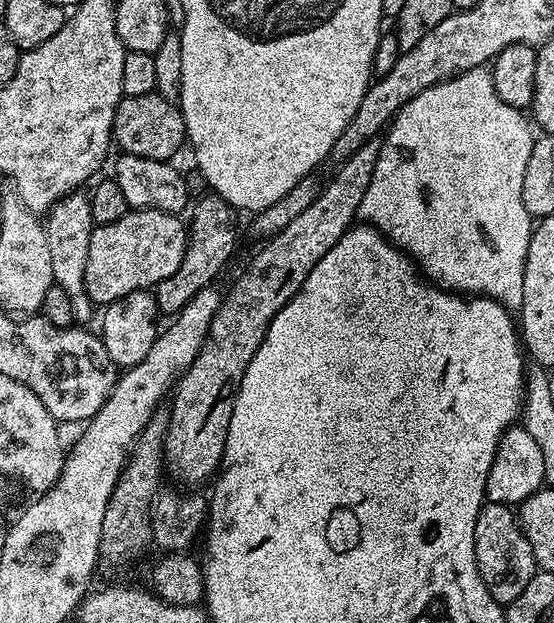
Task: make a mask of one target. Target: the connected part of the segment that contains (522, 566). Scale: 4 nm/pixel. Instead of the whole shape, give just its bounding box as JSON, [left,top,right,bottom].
[474,501,538,607]

